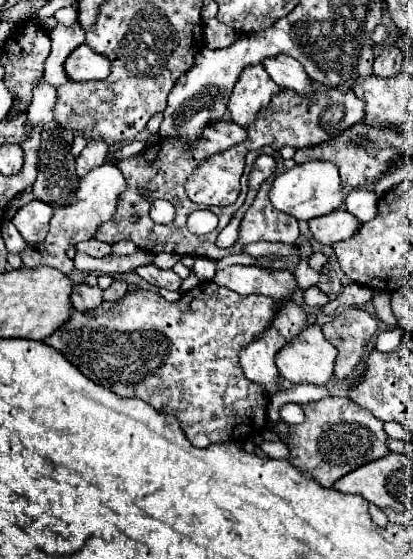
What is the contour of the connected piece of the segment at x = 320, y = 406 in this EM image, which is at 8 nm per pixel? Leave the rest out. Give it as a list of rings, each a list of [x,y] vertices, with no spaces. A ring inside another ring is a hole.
[[[323,398],[303,406],[305,422],[291,426],[291,464],[301,472],[311,472],[311,476],[325,488],[331,488],[335,480],[349,474],[351,470],[369,464],[373,460],[389,454],[387,434],[383,422],[375,418],[369,410],[355,404],[351,398]]]

